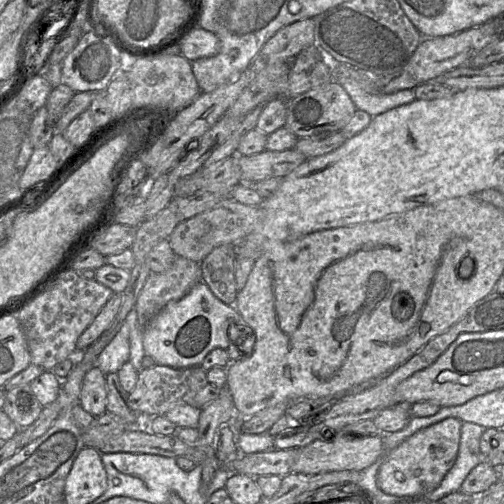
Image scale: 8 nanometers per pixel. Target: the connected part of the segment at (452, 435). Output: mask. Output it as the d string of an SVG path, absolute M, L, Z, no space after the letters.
M446 418L422 428L386 452L379 466L377 486L386 494L398 497L421 497L432 492L454 465L459 448L462 422Z

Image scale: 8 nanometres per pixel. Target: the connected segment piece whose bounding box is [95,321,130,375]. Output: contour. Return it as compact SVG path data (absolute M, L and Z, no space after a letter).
M124 321L118 333L96 359L95 366L105 375L117 373L122 365L129 360L129 356L129 326Z

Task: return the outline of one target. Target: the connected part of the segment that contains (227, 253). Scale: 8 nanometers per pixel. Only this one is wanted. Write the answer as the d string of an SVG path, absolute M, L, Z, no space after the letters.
M234 244L214 248L202 261L202 281L226 305L234 305L237 298L235 280L236 251Z

